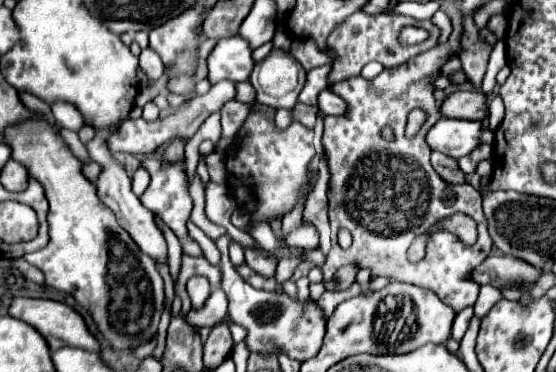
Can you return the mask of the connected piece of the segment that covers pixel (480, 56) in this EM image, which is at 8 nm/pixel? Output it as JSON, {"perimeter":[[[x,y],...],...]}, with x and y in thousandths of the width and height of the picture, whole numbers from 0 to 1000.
{"perimeter":[[[838,43],[835,48],[835,97],[831,97],[835,124],[831,124],[827,167],[831,167],[831,188],[838,199],[838,220],[845,220],[853,237],[867,231],[867,210],[878,183],[878,156],[888,129],[871,102],[863,102],[860,86],[863,81],[853,65],[853,54],[845,43]]]}

